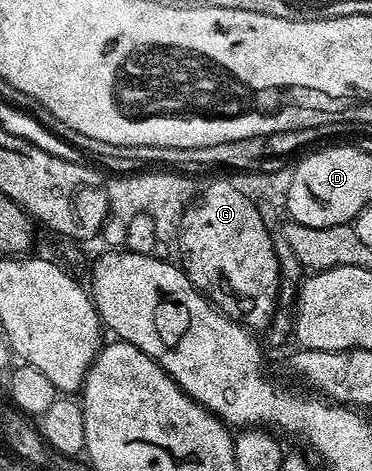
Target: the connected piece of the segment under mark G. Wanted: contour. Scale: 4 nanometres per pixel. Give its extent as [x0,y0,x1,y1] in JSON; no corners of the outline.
[178,180,280,332]

